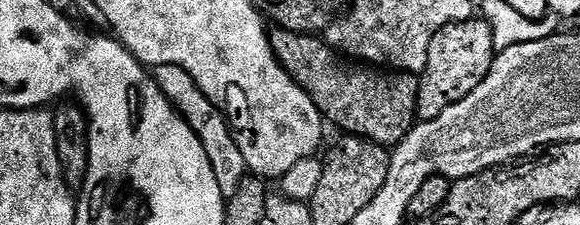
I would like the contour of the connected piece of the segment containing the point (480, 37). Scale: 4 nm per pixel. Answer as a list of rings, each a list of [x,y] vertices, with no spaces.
[[[475,17],[440,29],[440,33],[432,37],[428,65],[420,75],[419,120],[440,117],[444,109],[464,101],[464,97],[472,94],[486,80],[495,58],[494,34],[485,19]]]

